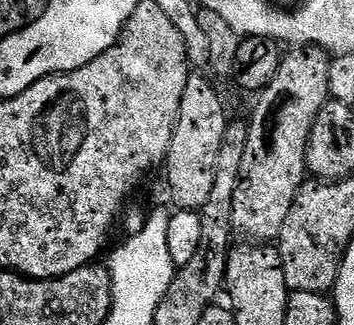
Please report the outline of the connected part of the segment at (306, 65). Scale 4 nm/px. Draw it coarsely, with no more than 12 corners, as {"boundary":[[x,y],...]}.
{"boundary":[[289,49],[248,120],[235,233],[277,241],[331,55]]}

